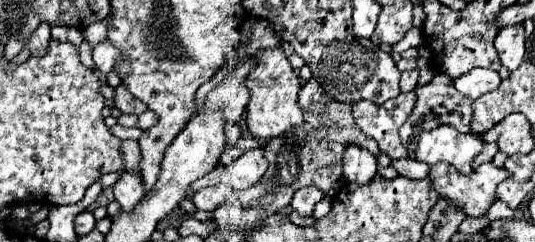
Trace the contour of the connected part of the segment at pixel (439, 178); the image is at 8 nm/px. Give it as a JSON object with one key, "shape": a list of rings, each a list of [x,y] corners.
{"shape":[[[487,162],[475,168],[471,176],[463,176],[455,168],[451,168],[451,164],[437,164],[437,166],[431,166],[429,178],[435,184],[437,192],[441,196],[447,196],[453,204],[459,204],[467,216],[483,216],[487,214],[491,204],[497,200],[497,184],[507,180],[509,172],[505,168],[497,168],[493,162]]]}

